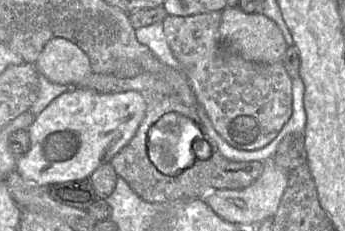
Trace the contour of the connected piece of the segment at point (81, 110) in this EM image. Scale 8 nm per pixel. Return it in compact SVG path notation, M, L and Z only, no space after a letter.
M70 87L66 92L62 93L39 114L35 117L32 124L29 126L28 133L30 138L30 146L26 153L17 156L16 171L29 184L37 184L39 186L49 186L55 183L63 183L72 180L80 180L90 178L90 175L102 164L110 163L111 159L117 154L135 135L146 111L146 102L144 97L137 91L125 91L117 93L99 93L94 90Z

